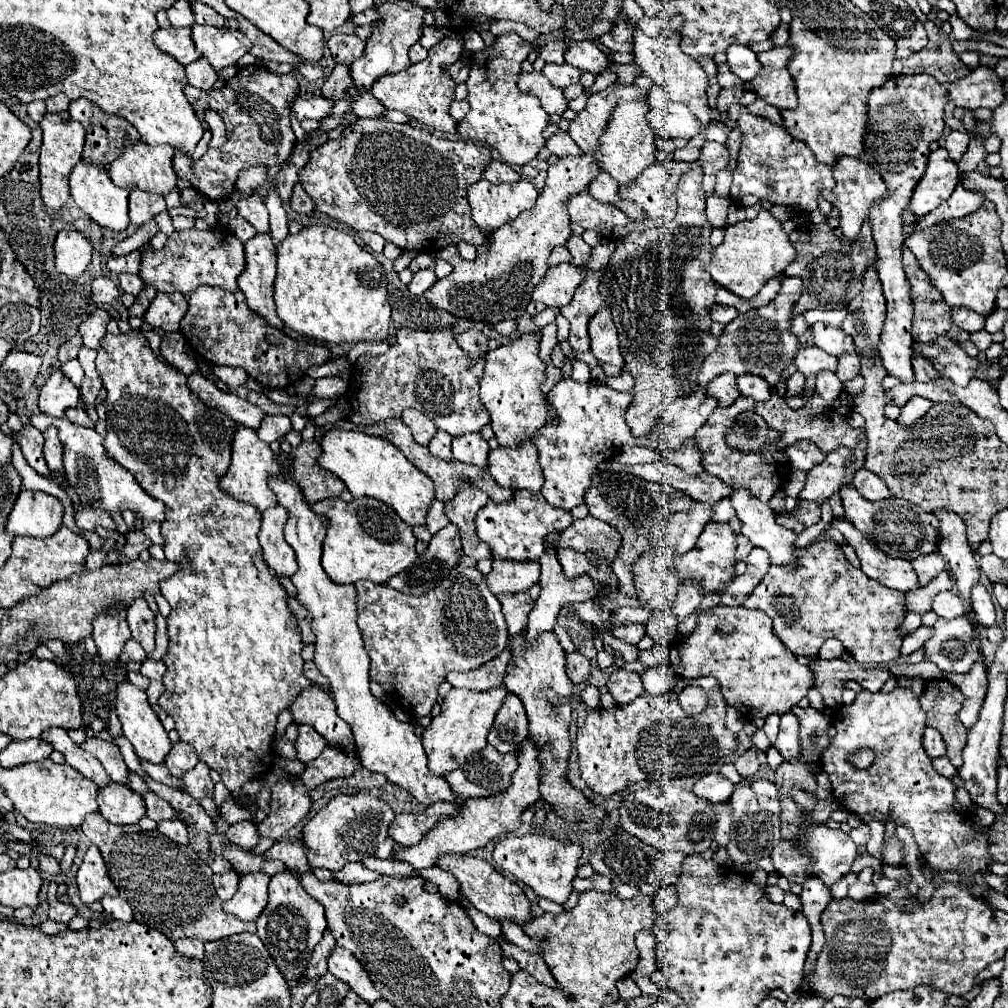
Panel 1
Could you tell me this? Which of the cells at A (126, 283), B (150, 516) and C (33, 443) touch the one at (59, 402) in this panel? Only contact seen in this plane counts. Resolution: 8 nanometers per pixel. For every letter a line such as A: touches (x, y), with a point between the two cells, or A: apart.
A: apart
B: touches (50, 414)
C: apart

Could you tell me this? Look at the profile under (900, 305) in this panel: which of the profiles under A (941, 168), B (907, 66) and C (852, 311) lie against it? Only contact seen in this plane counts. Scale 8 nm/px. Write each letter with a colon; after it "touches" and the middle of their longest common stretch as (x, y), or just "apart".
A: touches (918, 180)
B: touches (933, 77)
C: touches (884, 305)

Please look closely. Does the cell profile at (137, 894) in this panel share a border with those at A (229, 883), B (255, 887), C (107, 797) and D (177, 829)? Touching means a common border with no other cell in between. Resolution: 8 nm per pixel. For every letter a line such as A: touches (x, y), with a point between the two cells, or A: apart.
A: touches (215, 889)
B: touches (235, 915)
C: touches (115, 825)
D: touches (170, 838)

